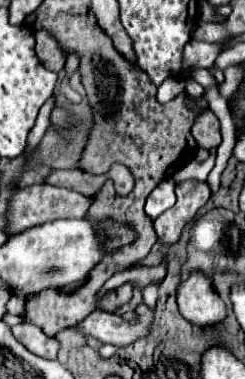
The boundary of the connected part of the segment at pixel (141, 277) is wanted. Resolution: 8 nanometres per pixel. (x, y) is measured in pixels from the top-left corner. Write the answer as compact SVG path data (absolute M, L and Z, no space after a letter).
M161 263L155 267L134 266L130 269L124 270L124 272L118 272L118 274L114 274L114 276L104 284L102 294L104 294L106 290L112 290L112 288L122 286L122 284L126 284L126 282L136 282L140 288L144 288L144 286L148 286L148 284L152 284L152 282L164 278L166 268L168 268L168 264Z

